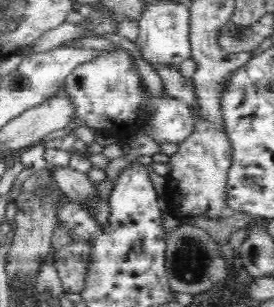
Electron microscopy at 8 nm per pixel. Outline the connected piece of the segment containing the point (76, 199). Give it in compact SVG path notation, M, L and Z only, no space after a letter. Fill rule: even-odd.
M70 166L52 168L53 181L64 196L78 205L89 207L91 214L99 223L98 232L108 227L108 215L110 215L110 204L99 197L97 183L90 181L86 173L76 171Z

